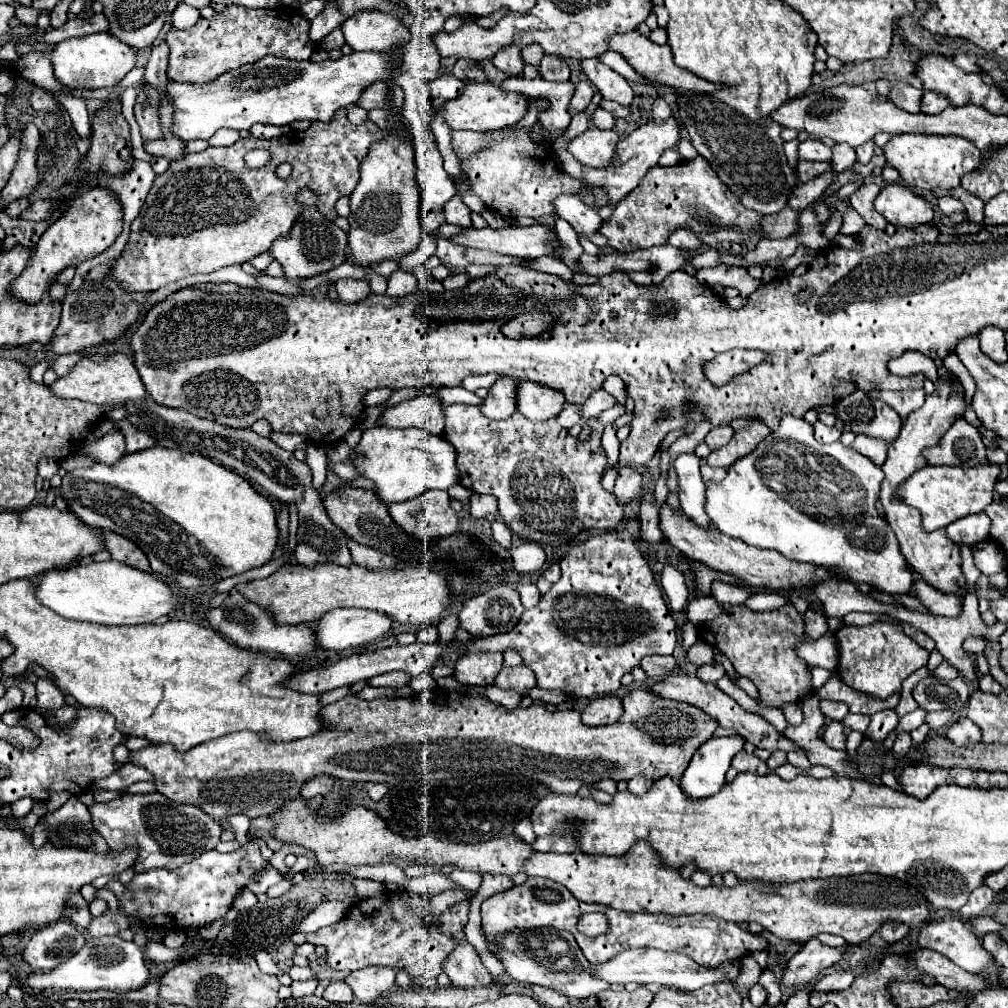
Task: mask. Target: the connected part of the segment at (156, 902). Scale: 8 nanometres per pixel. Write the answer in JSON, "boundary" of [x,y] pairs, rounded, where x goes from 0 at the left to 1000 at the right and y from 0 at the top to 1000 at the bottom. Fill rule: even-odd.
{"boundary":[[[245,835],[245,839],[227,847],[205,843],[197,851],[174,863],[148,863],[134,867],[128,879],[122,879],[112,873],[106,879],[120,893],[122,905],[114,907],[106,903],[102,909],[92,911],[86,923],[90,929],[116,927],[118,923],[128,921],[128,909],[134,909],[136,913],[148,919],[162,919],[162,909],[166,909],[172,921],[199,921],[203,917],[209,917],[213,911],[225,907],[233,889],[243,881],[245,875],[253,871],[259,859],[261,849],[257,845],[257,839],[253,835]]]}

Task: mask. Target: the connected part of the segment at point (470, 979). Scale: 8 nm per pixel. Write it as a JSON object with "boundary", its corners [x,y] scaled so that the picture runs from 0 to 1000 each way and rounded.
{"boundary":[[[457,933],[449,946],[445,946],[445,952],[441,954],[439,962],[447,970],[447,976],[455,980],[485,978],[489,974],[471,940],[463,933]]]}

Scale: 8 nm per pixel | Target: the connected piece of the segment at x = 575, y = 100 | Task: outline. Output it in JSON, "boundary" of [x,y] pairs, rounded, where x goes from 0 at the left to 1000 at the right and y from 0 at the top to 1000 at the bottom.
{"boundary":[[[574,81],[570,93],[568,93],[566,101],[564,101],[564,113],[568,115],[568,113],[578,111],[584,105],[586,97],[588,97],[588,85],[584,81]]]}

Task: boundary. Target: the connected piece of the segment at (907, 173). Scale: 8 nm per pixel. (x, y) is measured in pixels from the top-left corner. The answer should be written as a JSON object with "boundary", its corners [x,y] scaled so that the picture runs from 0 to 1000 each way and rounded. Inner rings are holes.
{"boundary":[[[893,133],[887,134],[878,145],[876,153],[880,157],[880,163],[888,167],[894,173],[894,179],[904,187],[949,187],[953,181],[953,175],[961,173],[969,163],[973,161],[973,151],[963,139],[957,139],[953,135],[934,135],[921,133]]]}

